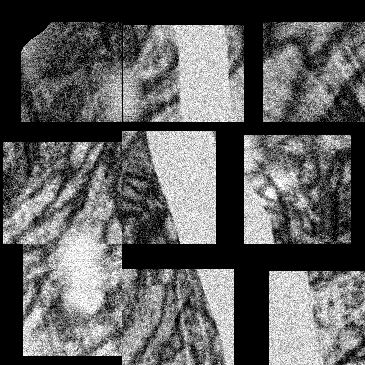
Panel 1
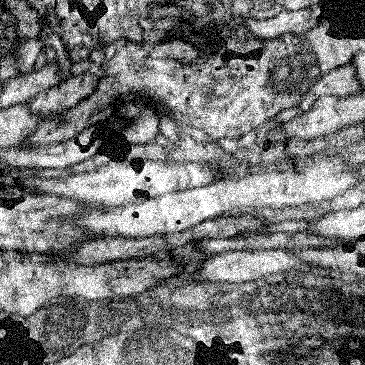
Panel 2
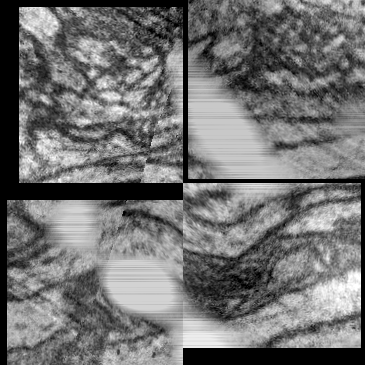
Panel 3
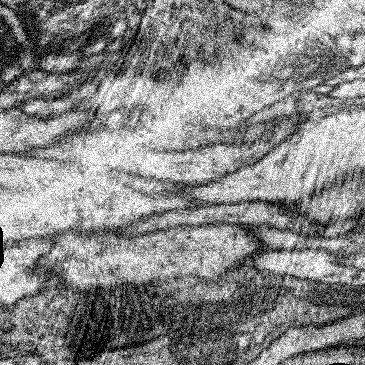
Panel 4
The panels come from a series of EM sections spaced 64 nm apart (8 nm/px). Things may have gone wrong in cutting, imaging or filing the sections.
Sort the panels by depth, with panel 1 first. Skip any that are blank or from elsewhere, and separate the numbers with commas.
1, 2, 4, 3

